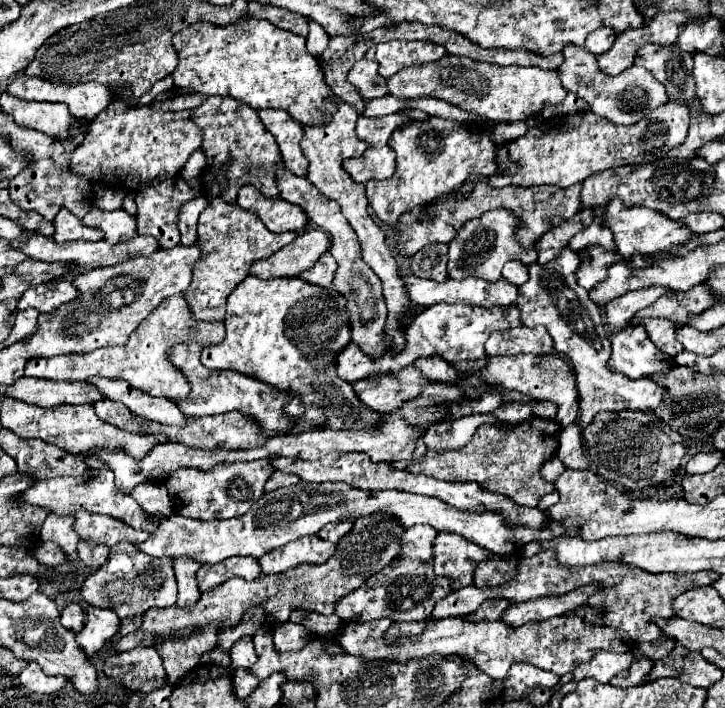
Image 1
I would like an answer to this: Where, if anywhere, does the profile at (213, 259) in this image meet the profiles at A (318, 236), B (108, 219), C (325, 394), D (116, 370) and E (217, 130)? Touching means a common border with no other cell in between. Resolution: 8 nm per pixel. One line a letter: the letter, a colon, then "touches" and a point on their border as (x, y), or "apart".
A: touches (273, 254)
B: apart
C: touches (230, 293)
D: touches (192, 313)
E: touches (222, 199)

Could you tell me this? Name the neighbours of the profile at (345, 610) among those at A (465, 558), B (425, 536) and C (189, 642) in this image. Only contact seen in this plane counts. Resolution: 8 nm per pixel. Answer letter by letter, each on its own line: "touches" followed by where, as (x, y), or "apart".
A: touches (443, 576)
B: touches (416, 558)
C: touches (363, 582)

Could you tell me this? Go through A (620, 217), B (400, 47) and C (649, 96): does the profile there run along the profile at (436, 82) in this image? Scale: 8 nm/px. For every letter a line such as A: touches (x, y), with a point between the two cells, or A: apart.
A: apart
B: touches (416, 63)
C: touches (561, 82)

